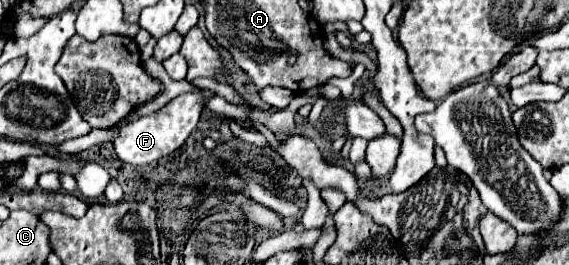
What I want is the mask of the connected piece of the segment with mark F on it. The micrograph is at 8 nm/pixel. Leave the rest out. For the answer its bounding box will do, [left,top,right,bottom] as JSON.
[115,92,203,166]

